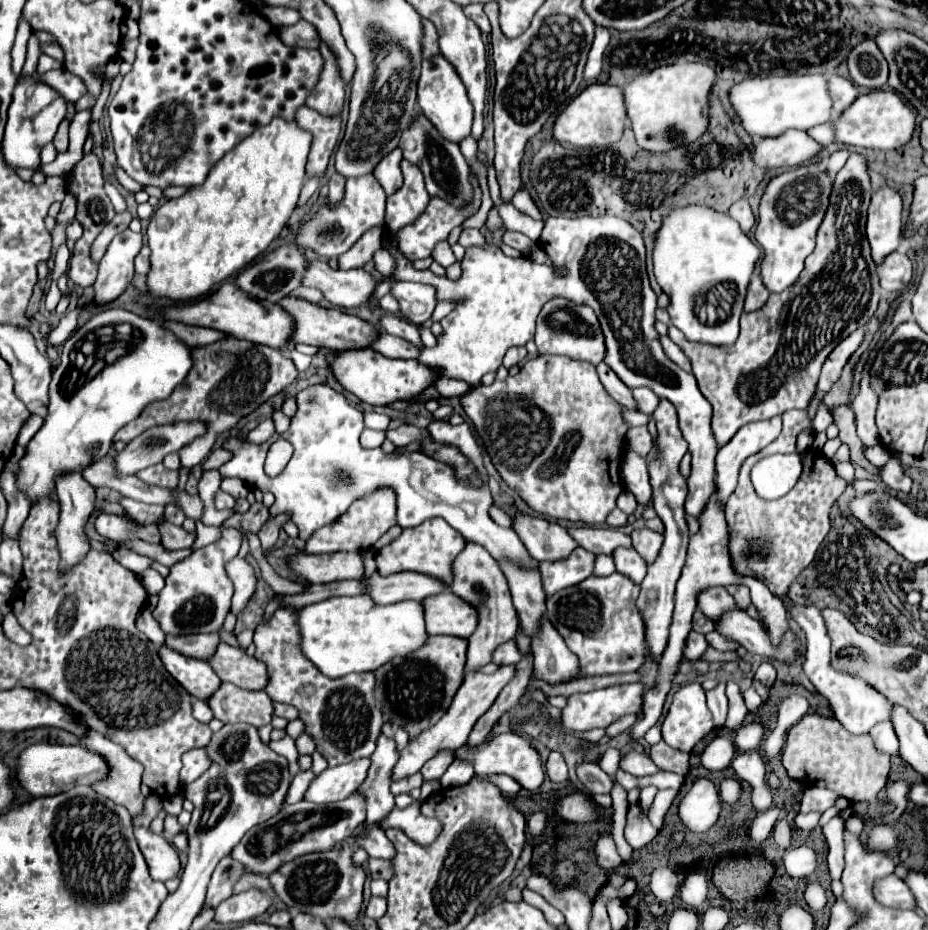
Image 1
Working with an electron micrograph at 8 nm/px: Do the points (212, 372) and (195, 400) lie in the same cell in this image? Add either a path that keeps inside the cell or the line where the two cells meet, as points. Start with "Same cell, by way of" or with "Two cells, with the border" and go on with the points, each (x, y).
Same cell, by way of (203, 385)

